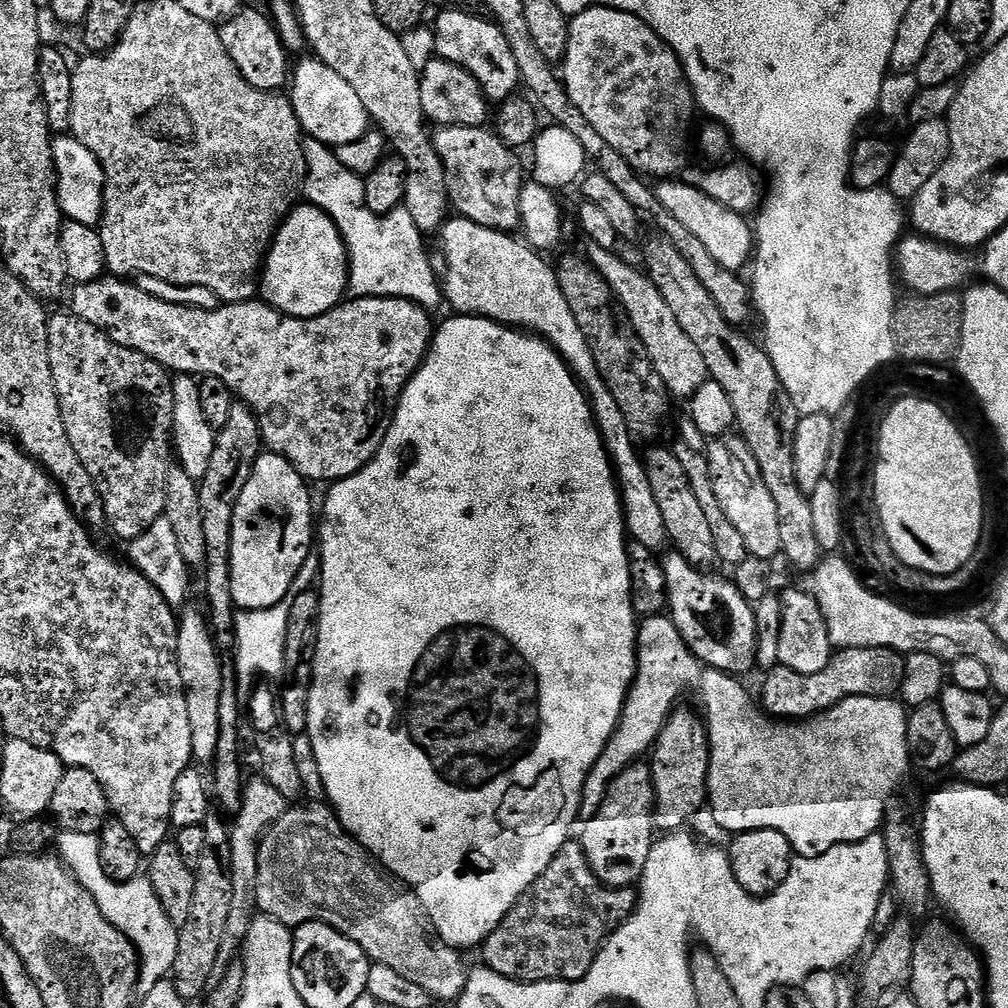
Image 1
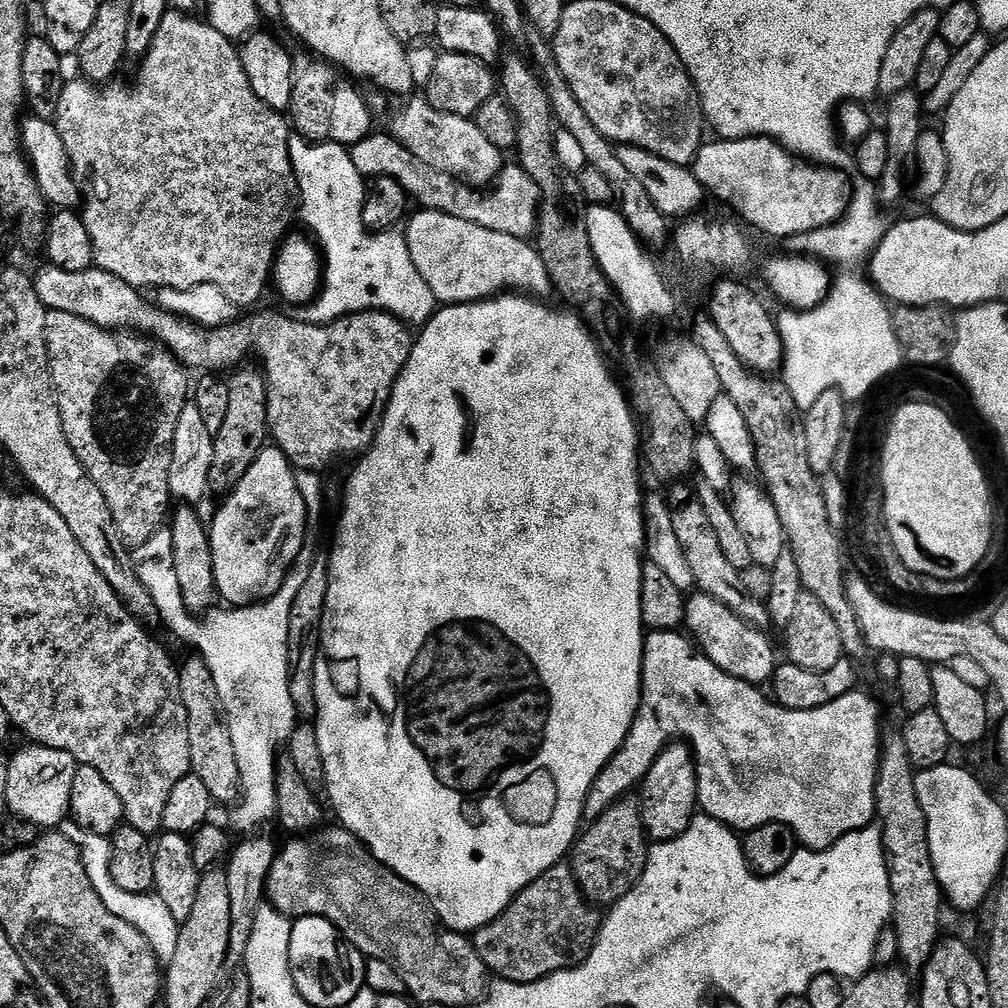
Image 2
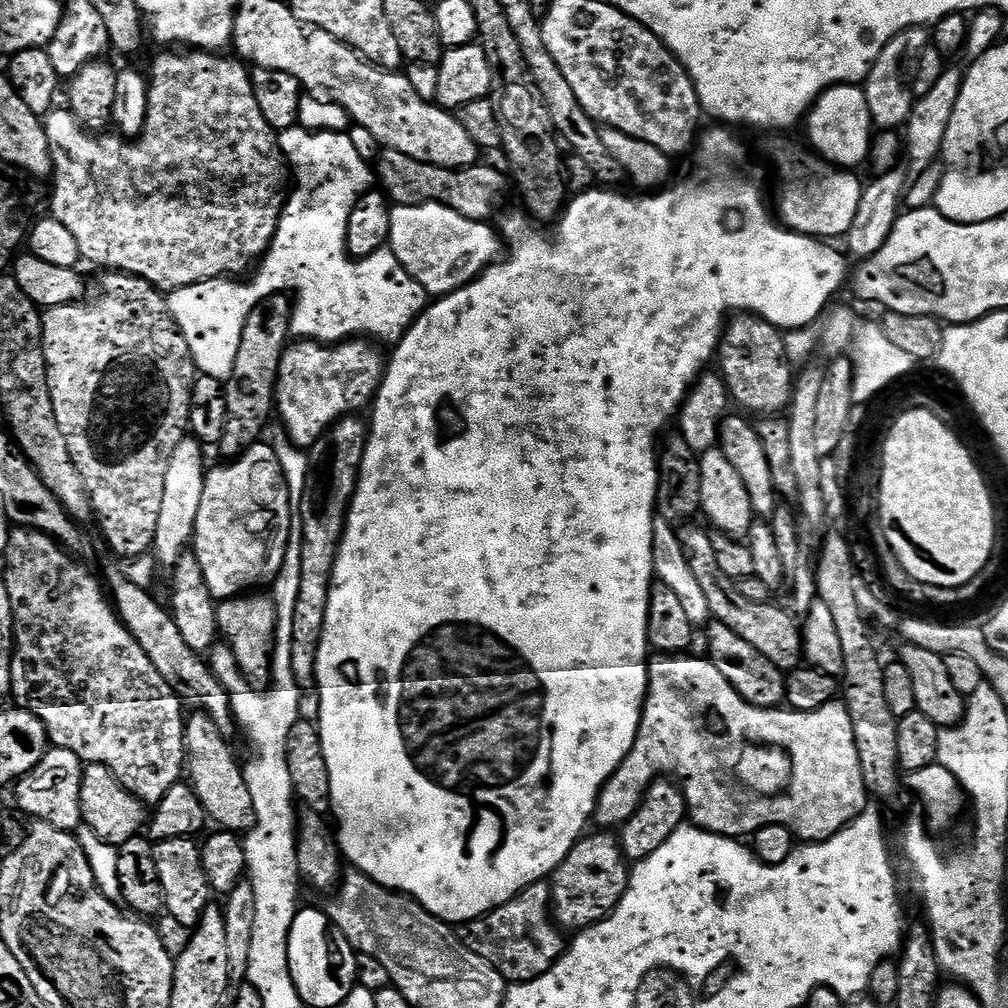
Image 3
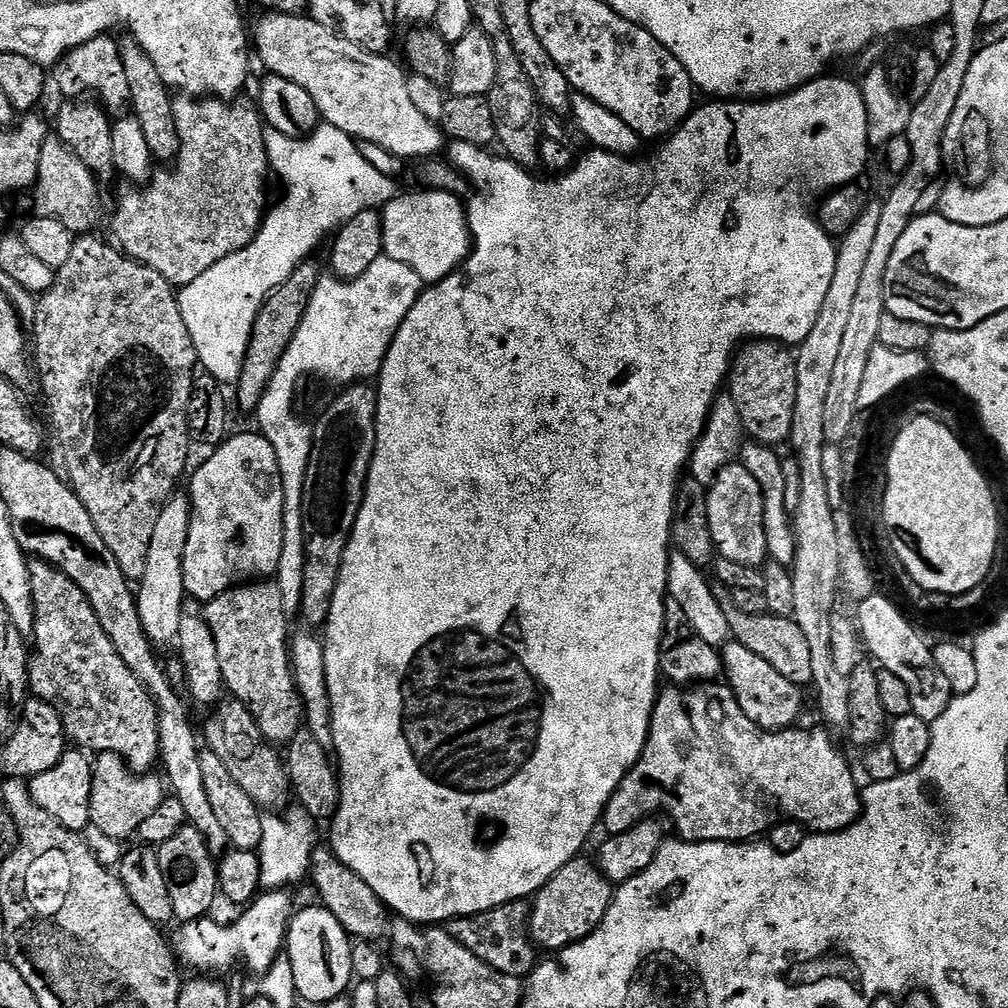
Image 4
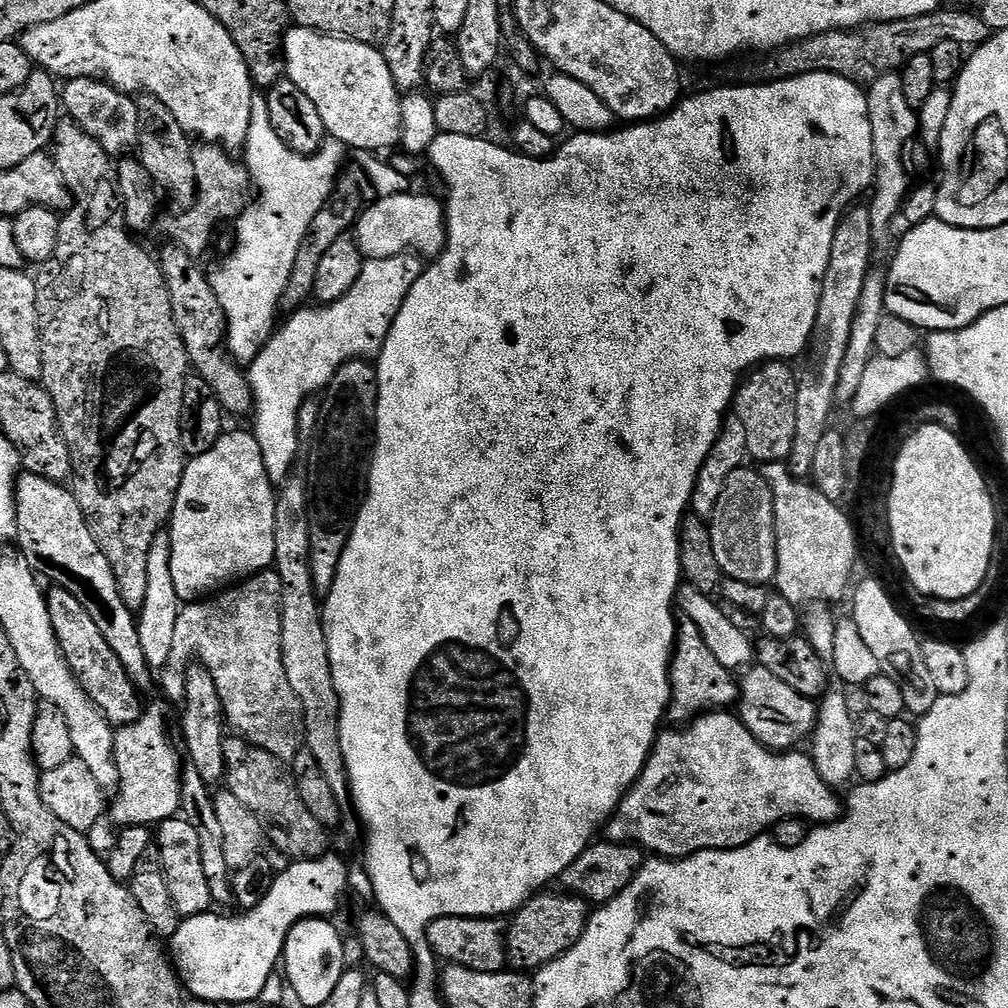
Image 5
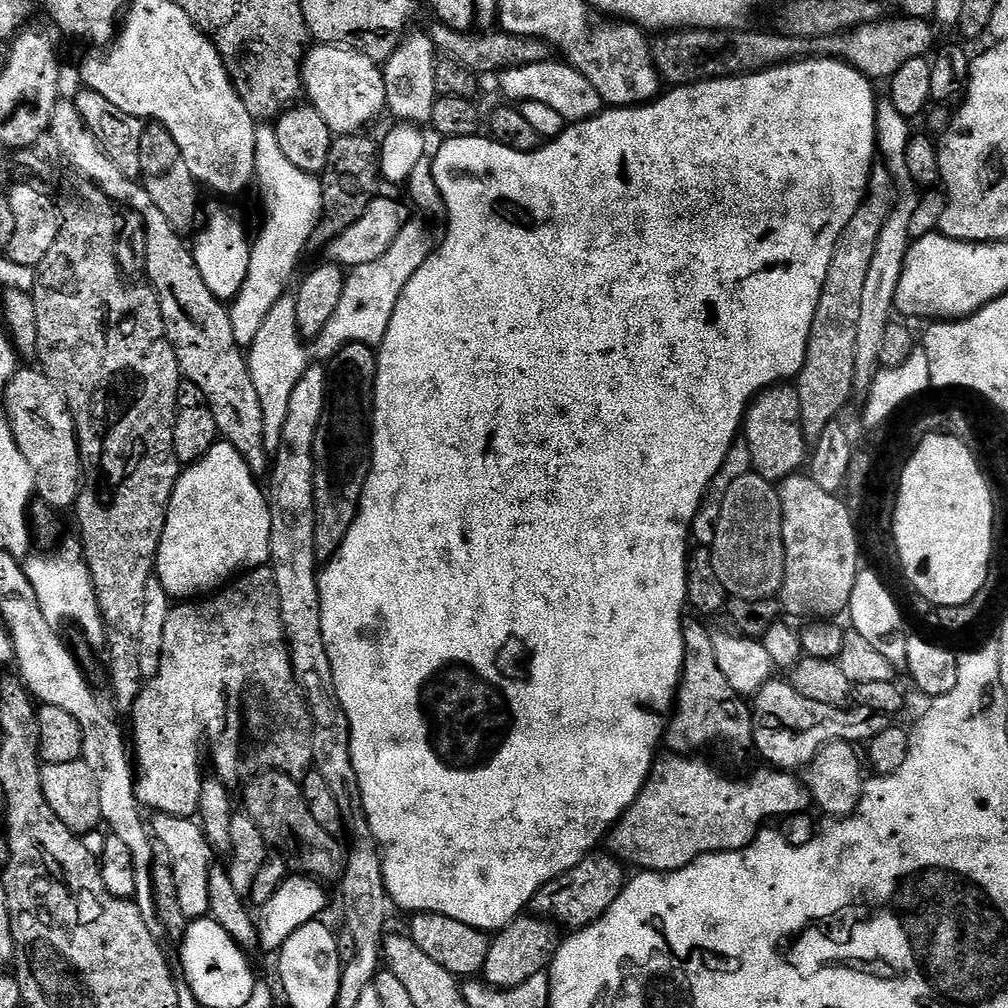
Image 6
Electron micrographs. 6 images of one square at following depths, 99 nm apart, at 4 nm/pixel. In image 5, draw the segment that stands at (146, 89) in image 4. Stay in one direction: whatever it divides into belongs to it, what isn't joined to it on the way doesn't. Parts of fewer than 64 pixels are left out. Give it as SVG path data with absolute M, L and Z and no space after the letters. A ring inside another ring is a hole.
M144 94L136 100L138 106L138 159L150 174L157 189L173 204L173 209L192 208L196 201L196 179L194 178L193 141L187 132L178 126L178 118L158 98Z

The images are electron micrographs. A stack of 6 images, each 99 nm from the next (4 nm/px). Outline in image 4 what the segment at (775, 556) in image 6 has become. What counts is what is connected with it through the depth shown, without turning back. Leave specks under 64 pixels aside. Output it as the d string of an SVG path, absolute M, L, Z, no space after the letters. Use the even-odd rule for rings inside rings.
M733 462L722 466L718 470L718 478L707 488L708 513L710 514L710 534L716 543L716 551L719 559L738 562L738 566L750 566L760 568L768 560L766 550L766 530L762 522L762 488L754 479L754 474L746 470L746 466L739 462Z

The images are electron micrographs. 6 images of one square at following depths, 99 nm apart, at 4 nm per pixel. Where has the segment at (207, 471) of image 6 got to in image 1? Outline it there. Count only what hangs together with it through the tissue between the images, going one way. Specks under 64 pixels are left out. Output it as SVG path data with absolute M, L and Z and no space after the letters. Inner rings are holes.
M267 450L261 451L258 462L254 462L250 482L242 486L238 506L234 506L230 590L233 605L237 609L246 612L266 610L289 599L294 578L298 578L298 570L302 570L306 558L314 550L314 512L312 516L312 496L308 493L308 488L309 481L300 476L298 470L294 470L294 466L290 466L286 458Z

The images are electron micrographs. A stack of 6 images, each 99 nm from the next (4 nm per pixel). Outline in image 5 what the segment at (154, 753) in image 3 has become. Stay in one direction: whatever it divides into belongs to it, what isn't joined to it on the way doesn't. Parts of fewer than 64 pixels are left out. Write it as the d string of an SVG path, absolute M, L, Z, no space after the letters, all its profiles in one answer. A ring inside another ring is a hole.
M56 586L47 593L46 599L50 610L50 622L54 626L54 634L60 643L62 654L70 666L72 673L78 678L78 682L86 690L86 694L102 710L113 726L133 724L140 717L142 711L141 693L130 682L122 662L110 650L106 638L102 638L98 626L90 619L90 614L82 610L82 602L74 598L62 587Z

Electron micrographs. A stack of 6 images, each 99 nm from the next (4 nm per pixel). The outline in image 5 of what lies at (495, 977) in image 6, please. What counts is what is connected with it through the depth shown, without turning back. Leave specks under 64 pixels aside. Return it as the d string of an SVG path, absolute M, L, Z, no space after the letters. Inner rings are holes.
M544 890L527 900L516 909L508 929L508 964L516 970L539 970L554 958L570 951L582 938L588 925L590 905L581 896L573 896L567 891Z

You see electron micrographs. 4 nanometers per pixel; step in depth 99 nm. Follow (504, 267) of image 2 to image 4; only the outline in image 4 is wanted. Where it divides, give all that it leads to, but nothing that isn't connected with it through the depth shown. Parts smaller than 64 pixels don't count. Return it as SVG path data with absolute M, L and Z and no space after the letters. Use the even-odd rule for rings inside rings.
M419 190L409 196L398 194L382 208L383 255L402 262L418 274L425 285L445 280L468 258L472 235L468 232L465 205L459 195L450 192Z

